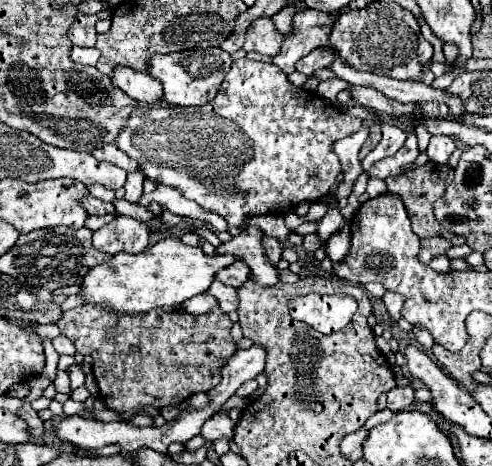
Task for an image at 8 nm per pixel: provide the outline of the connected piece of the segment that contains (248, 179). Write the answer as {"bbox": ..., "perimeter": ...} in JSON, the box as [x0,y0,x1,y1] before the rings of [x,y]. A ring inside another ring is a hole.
{"bbox":[115,59,361,227],"perimeter":[[[237,59],[231,65],[231,71],[225,75],[219,95],[203,105],[203,107],[137,107],[131,113],[131,119],[125,127],[125,131],[119,135],[119,139],[115,141],[115,145],[119,149],[123,149],[129,157],[137,159],[141,165],[141,171],[145,173],[145,177],[161,183],[161,185],[169,185],[179,189],[187,199],[199,203],[203,209],[207,211],[215,211],[219,213],[227,225],[235,225],[239,227],[243,223],[243,219],[253,213],[253,215],[285,215],[287,211],[295,209],[301,201],[317,201],[321,197],[325,197],[329,193],[329,189],[335,185],[335,177],[341,171],[341,163],[339,157],[333,151],[333,143],[343,139],[345,135],[351,135],[355,131],[361,129],[361,119],[347,115],[345,111],[335,109],[331,103],[327,103],[327,99],[319,99],[319,95],[305,91],[303,87],[295,87],[289,83],[287,75],[283,71],[279,71],[279,67],[275,67],[273,63],[263,63],[263,61],[249,61],[249,59]]]}

